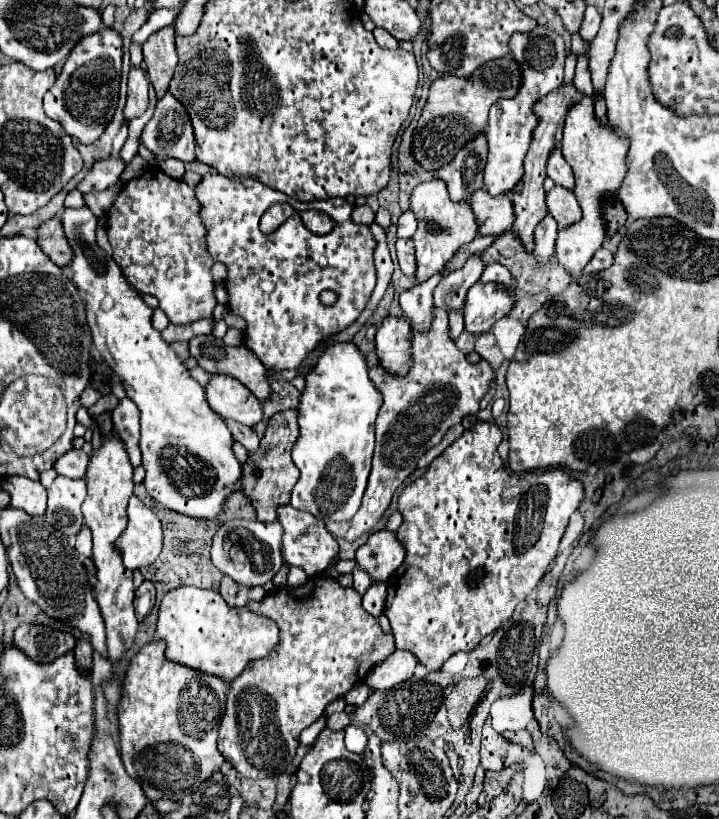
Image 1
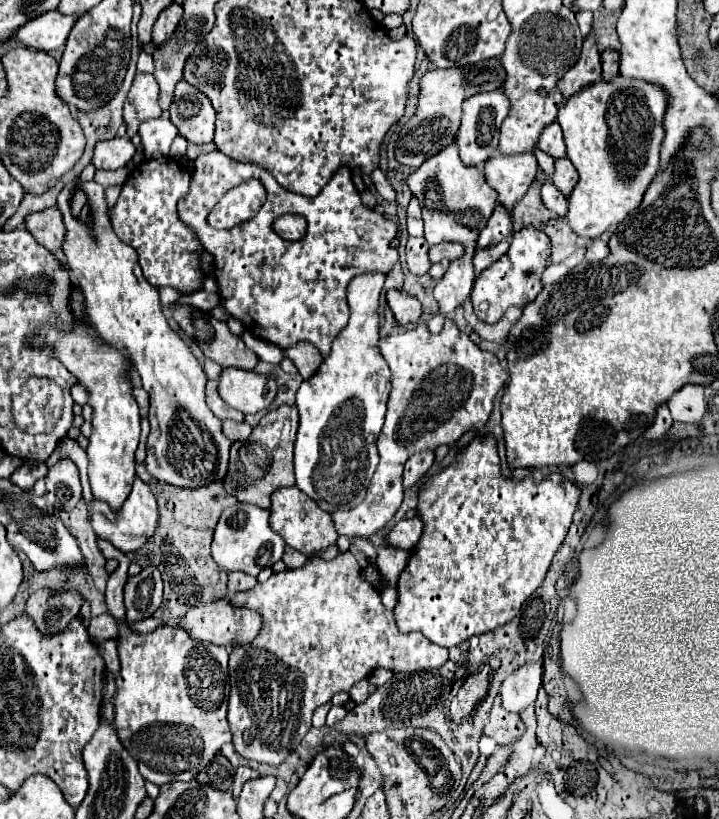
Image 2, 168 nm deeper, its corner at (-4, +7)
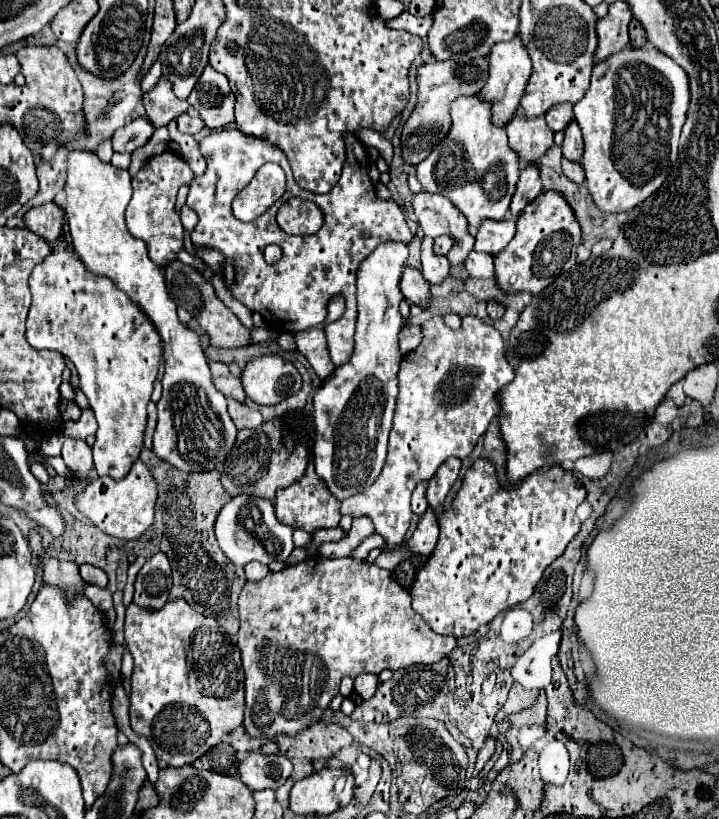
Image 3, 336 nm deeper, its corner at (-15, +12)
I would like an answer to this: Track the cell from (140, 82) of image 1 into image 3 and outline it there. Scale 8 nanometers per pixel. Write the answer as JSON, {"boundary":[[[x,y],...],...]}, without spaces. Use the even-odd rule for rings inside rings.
{"boundary":[[[165,77],[157,83],[155,89],[145,93],[143,101],[147,103],[147,119],[153,121],[155,127],[162,127],[191,107],[187,101],[181,101],[179,97],[173,97],[172,85]]]}

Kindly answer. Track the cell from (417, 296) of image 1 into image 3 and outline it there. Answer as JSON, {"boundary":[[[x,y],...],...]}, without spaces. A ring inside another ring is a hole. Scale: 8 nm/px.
{"boundary":[[[415,193],[413,211],[423,233],[447,233],[453,239],[453,247],[447,253],[451,265],[463,265],[467,253],[473,249],[473,235],[467,229],[467,217],[439,193]]]}

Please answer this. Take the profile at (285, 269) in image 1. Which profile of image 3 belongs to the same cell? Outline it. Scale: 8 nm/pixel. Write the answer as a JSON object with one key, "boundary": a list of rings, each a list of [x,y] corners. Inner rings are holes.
{"boundary":[[[221,129],[221,131],[211,131],[201,143],[201,155],[205,157],[207,161],[207,171],[201,175],[201,177],[193,177],[191,181],[191,189],[189,189],[189,195],[187,195],[187,205],[197,213],[199,217],[199,223],[195,225],[193,233],[191,233],[191,239],[195,243],[195,247],[213,247],[217,251],[221,251],[221,255],[225,257],[225,263],[223,263],[223,281],[227,285],[227,289],[233,293],[233,297],[237,301],[241,301],[247,309],[251,311],[257,311],[263,315],[263,319],[273,325],[275,329],[279,331],[289,331],[289,333],[297,333],[297,331],[305,331],[305,329],[311,329],[311,327],[317,327],[317,325],[323,325],[323,331],[327,335],[327,347],[329,347],[329,355],[331,355],[331,361],[339,367],[343,363],[349,361],[351,353],[353,353],[353,335],[355,335],[355,321],[357,321],[357,303],[355,303],[355,273],[357,273],[357,267],[359,263],[383,241],[387,239],[395,239],[395,241],[403,241],[403,243],[409,243],[413,239],[411,231],[409,231],[409,225],[405,221],[405,215],[401,211],[401,207],[389,199],[381,199],[377,197],[375,193],[375,187],[371,183],[371,177],[369,177],[369,155],[367,155],[367,149],[365,145],[359,141],[359,137],[355,137],[355,133],[343,133],[343,141],[345,141],[345,151],[347,151],[347,159],[343,163],[343,173],[341,173],[341,179],[337,181],[337,185],[329,191],[329,193],[323,193],[323,195],[317,195],[317,193],[311,193],[311,191],[305,191],[301,189],[295,179],[293,179],[293,173],[291,173],[291,167],[289,167],[289,161],[287,161],[287,155],[283,153],[281,147],[277,147],[275,143],[263,139],[263,137],[255,137],[255,135],[247,135],[239,129]],[[267,161],[275,161],[279,163],[283,169],[285,169],[285,175],[287,175],[287,191],[285,195],[275,201],[263,215],[259,215],[255,221],[239,221],[233,211],[231,211],[231,203],[233,199],[237,197],[237,193],[249,185],[249,181],[255,177],[255,173],[259,171],[259,167]],[[291,197],[301,197],[301,199],[309,199],[313,201],[321,211],[323,211],[323,227],[313,233],[313,235],[287,235],[275,221],[275,215],[277,215],[277,209]],[[267,245],[279,245],[283,255],[277,263],[273,265],[267,265],[265,259],[263,259],[263,251]],[[343,293],[345,301],[347,301],[347,307],[345,307],[345,315],[339,319],[339,321],[333,321],[333,323],[325,323],[325,317],[327,317],[327,303],[333,295],[339,295]]]}

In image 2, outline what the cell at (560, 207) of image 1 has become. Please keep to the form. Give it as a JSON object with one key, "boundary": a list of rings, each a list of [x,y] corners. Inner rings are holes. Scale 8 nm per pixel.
{"boundary":[[[568,158],[556,162],[556,172],[552,176],[552,184],[568,198],[574,190],[574,186],[578,184],[578,172],[572,166],[572,162]]]}

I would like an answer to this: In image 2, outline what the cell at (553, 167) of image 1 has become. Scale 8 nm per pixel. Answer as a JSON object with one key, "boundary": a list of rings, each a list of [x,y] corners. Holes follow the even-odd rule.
{"boundary":[[[554,122],[552,126],[548,126],[548,130],[544,130],[544,134],[540,136],[538,148],[542,152],[550,154],[554,160],[566,158],[566,144],[564,144],[562,130],[560,130],[560,124],[558,122]]]}

